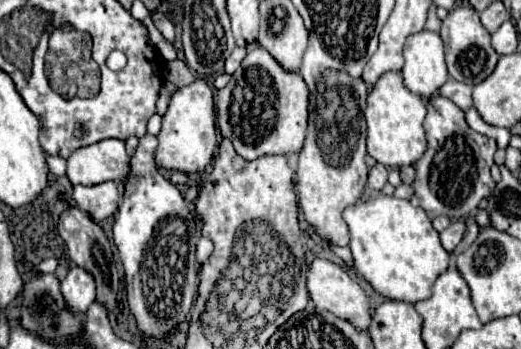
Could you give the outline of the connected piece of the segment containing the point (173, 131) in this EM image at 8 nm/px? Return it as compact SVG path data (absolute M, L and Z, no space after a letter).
M197 78L193 84L179 88L169 108L163 116L163 128L159 132L157 146L157 166L167 172L183 172L183 174L201 174L213 162L215 150L219 146L219 130L217 130L217 108L215 108L215 90L203 80Z

